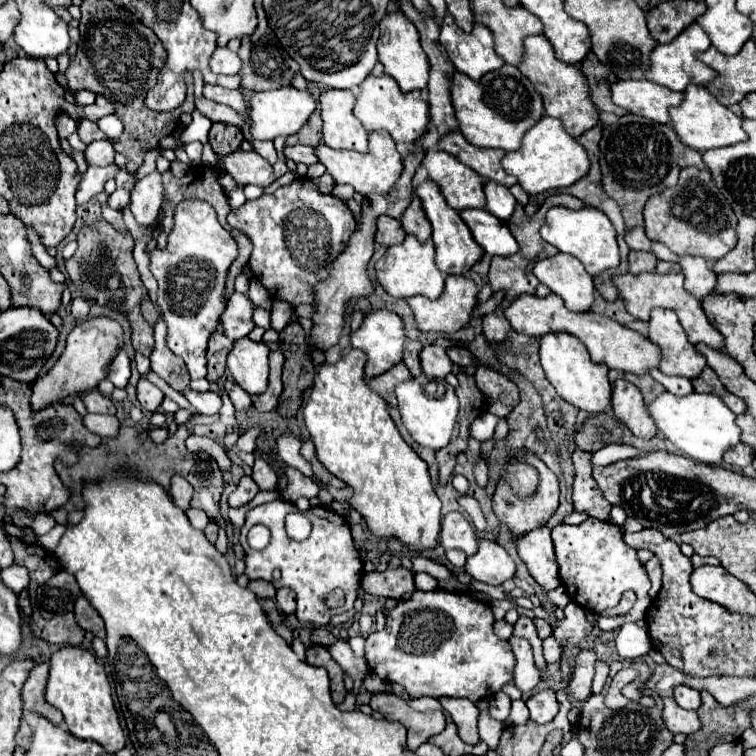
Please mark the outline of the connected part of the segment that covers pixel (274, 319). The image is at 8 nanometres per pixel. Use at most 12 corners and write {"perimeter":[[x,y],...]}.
{"perimeter":[[273,301],[271,329],[281,331],[293,321],[293,307]]}

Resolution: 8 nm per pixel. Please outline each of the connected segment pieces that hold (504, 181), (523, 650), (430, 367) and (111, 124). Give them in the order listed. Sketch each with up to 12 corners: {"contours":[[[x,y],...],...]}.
{"contours":[[[461,131],[437,147],[455,155],[483,179],[505,187],[517,183],[501,167],[501,149],[475,147]],[[511,637],[517,659],[515,687],[527,693],[541,681],[533,649],[527,641]],[[439,345],[421,349],[421,371],[427,377],[445,379],[451,359]],[[107,115],[97,125],[109,139],[117,139],[123,123],[115,115]]]}

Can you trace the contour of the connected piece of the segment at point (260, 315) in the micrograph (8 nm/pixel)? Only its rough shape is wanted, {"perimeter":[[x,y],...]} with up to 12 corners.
{"perimeter":[[256,307],[253,321],[256,326],[270,328],[270,311]]}

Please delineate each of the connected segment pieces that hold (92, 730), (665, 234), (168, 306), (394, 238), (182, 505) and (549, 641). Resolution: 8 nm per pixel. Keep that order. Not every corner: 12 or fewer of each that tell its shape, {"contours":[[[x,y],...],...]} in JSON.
{"contours":[[[81,647],[49,659],[45,699],[69,731],[125,747],[107,674]],[[709,169],[649,197],[645,231],[679,255],[717,261],[737,217]],[[201,199],[151,249],[167,347],[191,379],[225,311],[237,243]],[[379,217],[375,241],[383,247],[405,239],[397,219]],[[181,475],[171,479],[171,499],[189,509],[193,487]],[[553,635],[543,639],[547,663],[557,663],[563,653]]]}

